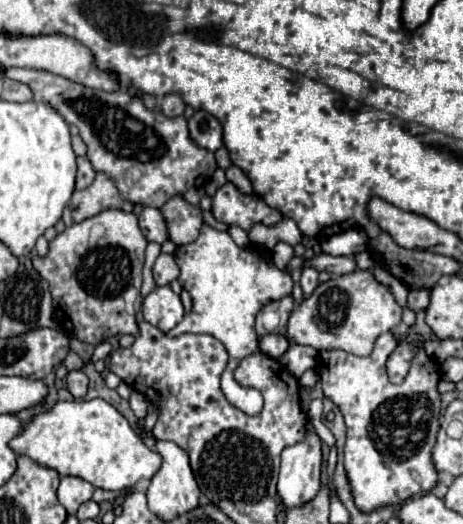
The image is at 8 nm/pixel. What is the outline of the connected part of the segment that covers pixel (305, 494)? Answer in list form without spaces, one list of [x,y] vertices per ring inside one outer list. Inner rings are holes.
[[[307,422],[305,438],[283,450],[277,492],[287,508],[309,502],[321,488],[321,444],[313,424]]]

